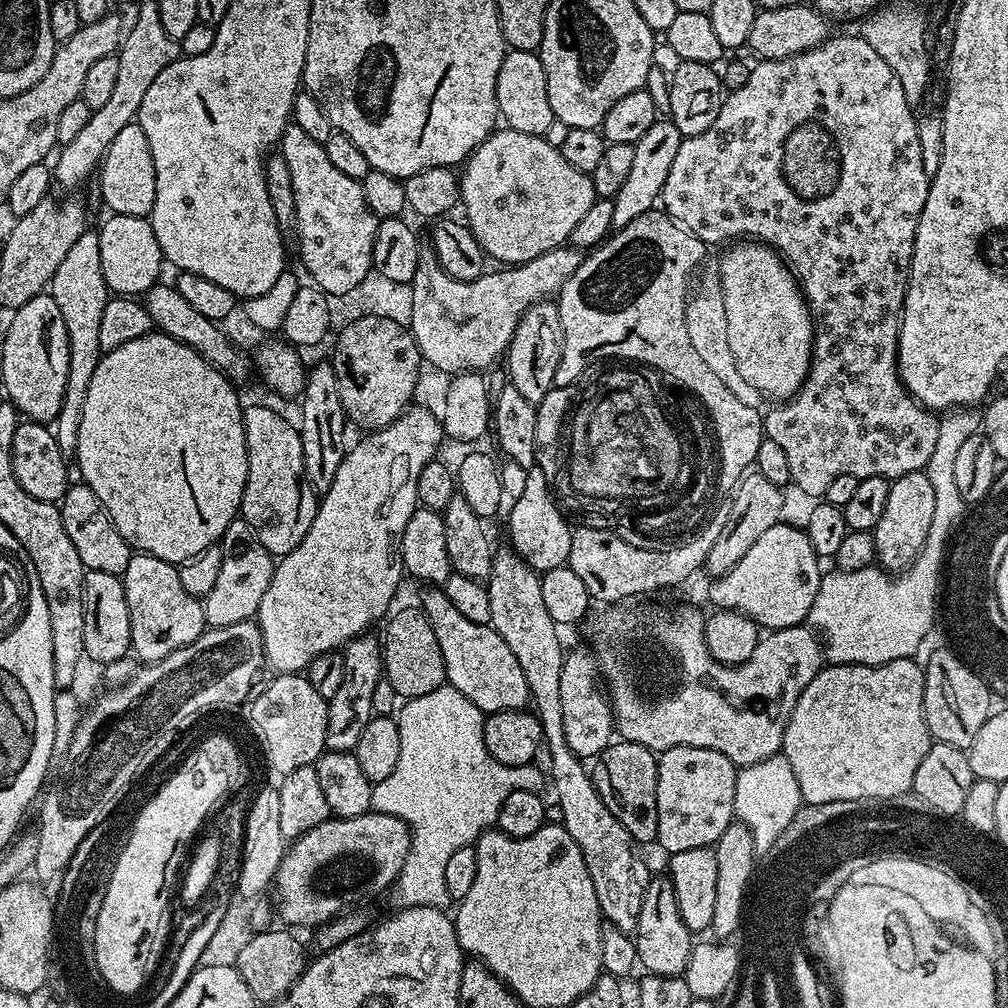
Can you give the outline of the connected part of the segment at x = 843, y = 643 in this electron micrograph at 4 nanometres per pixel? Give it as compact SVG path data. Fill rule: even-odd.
M952 410L945 416L948 417L940 420L938 443L934 445L934 454L930 454L926 469L930 486L934 486L934 522L930 522L930 534L926 534L926 542L916 559L895 574L873 566L849 572L825 571L821 575L818 594L814 594L814 606L810 606L807 623L818 633L828 664L885 664L915 657L920 643L927 638L936 620L936 595L942 592L942 569L946 564L946 553L960 521L966 515L966 502L954 479L954 462L966 438L977 435L982 428L982 416L976 410Z

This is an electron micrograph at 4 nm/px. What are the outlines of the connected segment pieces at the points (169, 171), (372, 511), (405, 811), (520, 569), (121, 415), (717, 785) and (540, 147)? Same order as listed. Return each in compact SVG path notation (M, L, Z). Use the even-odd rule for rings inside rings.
M151 84L135 123L140 124L153 158L156 193L150 221L163 259L181 272L200 275L237 298L266 294L286 270L285 237L278 230L270 194L266 194L264 162L288 128L285 120L204 120L192 112L160 112L160 88Z
M412 406L405 410L390 426L377 428L361 436L364 437L353 448L351 445L345 451L344 460L338 466L338 474L334 474L334 482L330 482L330 490L319 497L314 522L310 526L310 530L306 530L306 538L302 538L302 542L298 542L298 546L294 546L294 550L290 550L290 554L279 557L278 563L272 569L270 586L266 586L266 594L262 594L262 602L260 603L260 609L256 611L255 619L259 623L260 633L262 634L264 659L267 667L269 669L273 668L271 670L273 673L303 673L308 664L314 662L314 658L318 658L323 652L335 652L343 649L344 645L350 643L351 640L355 640L357 636L365 635L371 629L368 627L375 620L381 619L380 621L383 621L389 615L390 609L393 607L392 599L395 598L396 591L400 588L400 579L405 579L404 564L400 561L402 530L406 530L406 522L410 522L410 514L414 514L414 510L418 506L416 499L418 474L422 474L422 466L426 466L432 460L437 459L439 452L436 451L439 450L440 443L445 443L444 425L441 417L434 415L430 410Z
M445 684L430 694L411 697L405 704L405 707L403 705L399 709L396 720L401 743L398 761L390 777L373 785L371 804L375 811L402 818L402 822L406 822L412 832L408 856L404 859L402 870L396 875L396 882L390 889L393 904L391 907L399 910L430 906L444 910L450 904L445 881L446 862L456 850L475 845L476 839L495 825L498 810L502 810L502 803L514 790L543 793L548 778L545 771L541 771L535 763L514 767L494 759L486 750L485 713L451 685Z
M511 549L493 553L491 574L486 581L490 598L491 627L513 651L518 666L526 676L529 699L543 728L552 768L548 770L551 787L558 800L560 823L578 844L583 862L590 873L600 913L611 926L635 933L642 898L652 877L643 860L636 856L638 846L629 831L611 814L592 781L589 769L566 746L562 730L561 672L565 651L560 642L559 627L543 605L539 573Z
M161 330L150 331L142 338L134 338L134 342L125 342L123 346L118 346L118 350L110 350L100 357L82 405L74 463L82 468L84 483L90 486L90 490L94 490L94 494L98 494L98 502L102 502L110 514L118 534L122 534L122 538L126 538L128 545L137 553L162 558L162 562L178 566L186 562L186 558L194 558L194 554L202 554L202 550L213 547L224 535L226 526L237 519L246 486L248 459L244 429L245 405L240 404L240 396L232 388L235 388L233 381L222 375L213 364L206 362L202 354L190 350L190 346L186 346L175 335Z
M674 746L659 753L656 761L658 766L658 830L655 843L671 854L678 850L698 850L716 845L722 838L722 830L734 823L734 794L736 793L737 765L726 758L718 750L710 750L702 746Z
M501 127L474 149L459 173L463 219L485 253L501 265L525 264L567 245L574 226L598 199L591 175L574 170L550 141Z

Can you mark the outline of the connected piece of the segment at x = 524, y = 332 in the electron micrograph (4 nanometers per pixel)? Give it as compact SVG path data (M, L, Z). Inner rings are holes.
M555 303L531 304L522 314L514 330L514 338L508 344L506 361L507 379L532 404L539 404L554 386L554 374L558 374L558 362L564 349L564 335L560 325L560 309Z

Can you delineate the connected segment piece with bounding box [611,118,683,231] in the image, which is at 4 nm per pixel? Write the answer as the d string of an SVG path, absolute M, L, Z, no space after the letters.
M658 118L654 126L650 126L642 138L633 145L634 157L629 176L626 177L625 184L618 190L618 194L612 197L614 200L613 221L611 223L613 231L624 229L635 218L653 211L659 201L661 191L664 189L670 165L674 162L682 140L683 136L670 118Z

